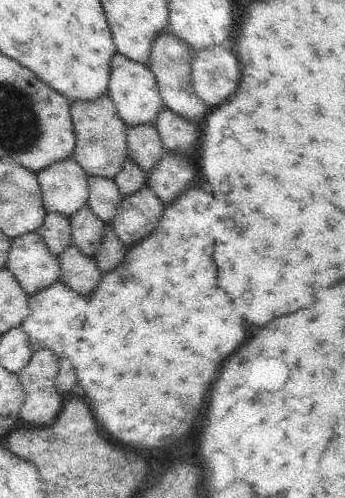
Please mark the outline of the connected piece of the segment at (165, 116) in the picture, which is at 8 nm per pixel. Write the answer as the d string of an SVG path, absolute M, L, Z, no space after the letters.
M163 107L155 125L165 149L178 154L192 155L198 142L198 124Z

